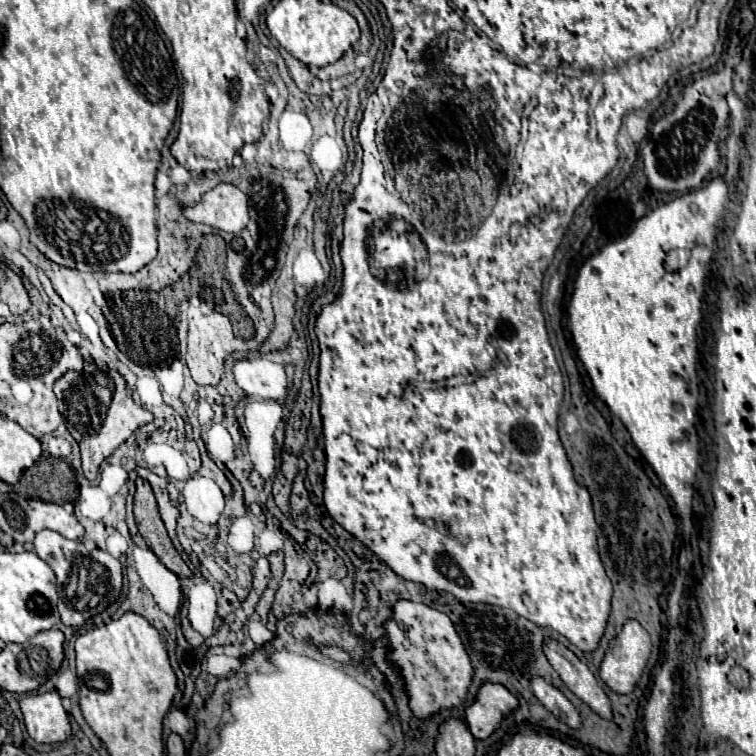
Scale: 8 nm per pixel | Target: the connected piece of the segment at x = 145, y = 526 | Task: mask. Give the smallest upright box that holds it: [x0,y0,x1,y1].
[133,478,191,576]

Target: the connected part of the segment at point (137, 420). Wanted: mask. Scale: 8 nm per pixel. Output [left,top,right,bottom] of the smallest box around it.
[53,362,153,480]

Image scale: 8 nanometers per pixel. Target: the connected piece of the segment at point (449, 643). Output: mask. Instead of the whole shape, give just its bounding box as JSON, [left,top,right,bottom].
[383,598,473,718]

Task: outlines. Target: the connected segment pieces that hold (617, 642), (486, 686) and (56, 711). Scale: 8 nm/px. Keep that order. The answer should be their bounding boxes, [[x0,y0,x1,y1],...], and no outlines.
[[599,620,651,694],[465,682,517,738],[19,692,71,744]]

